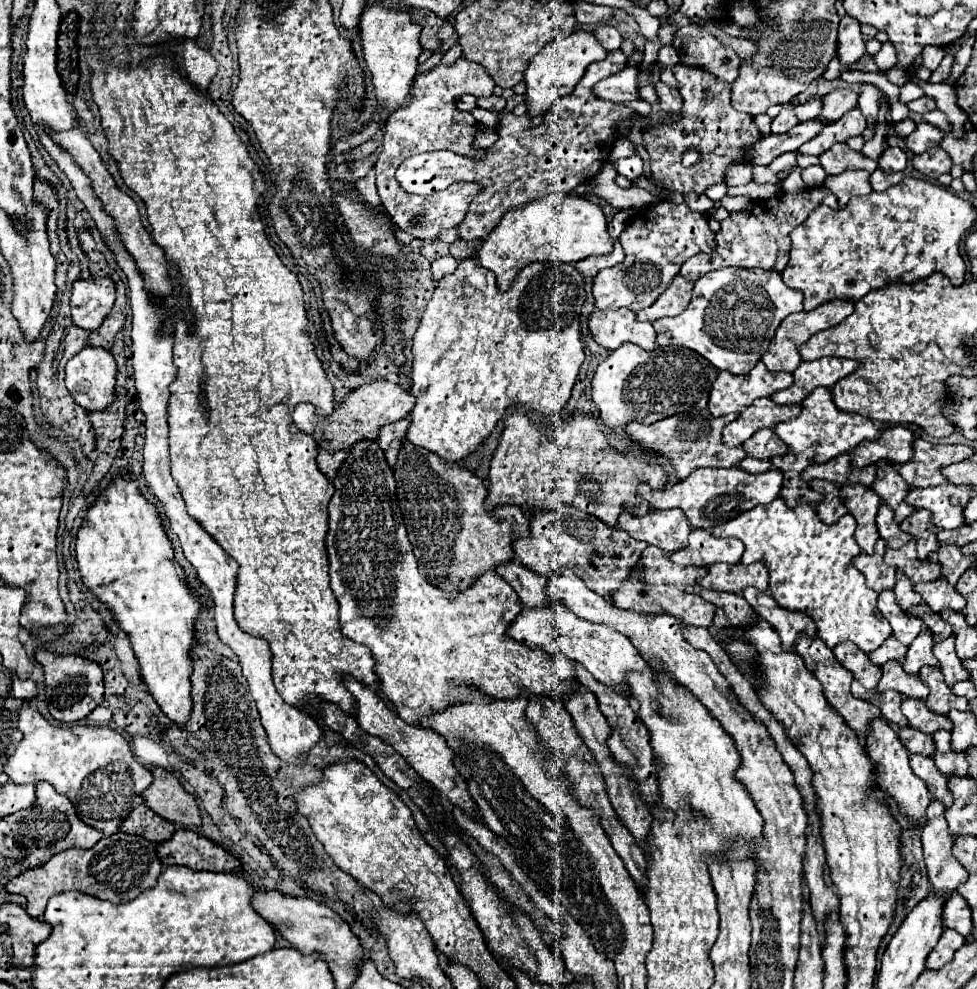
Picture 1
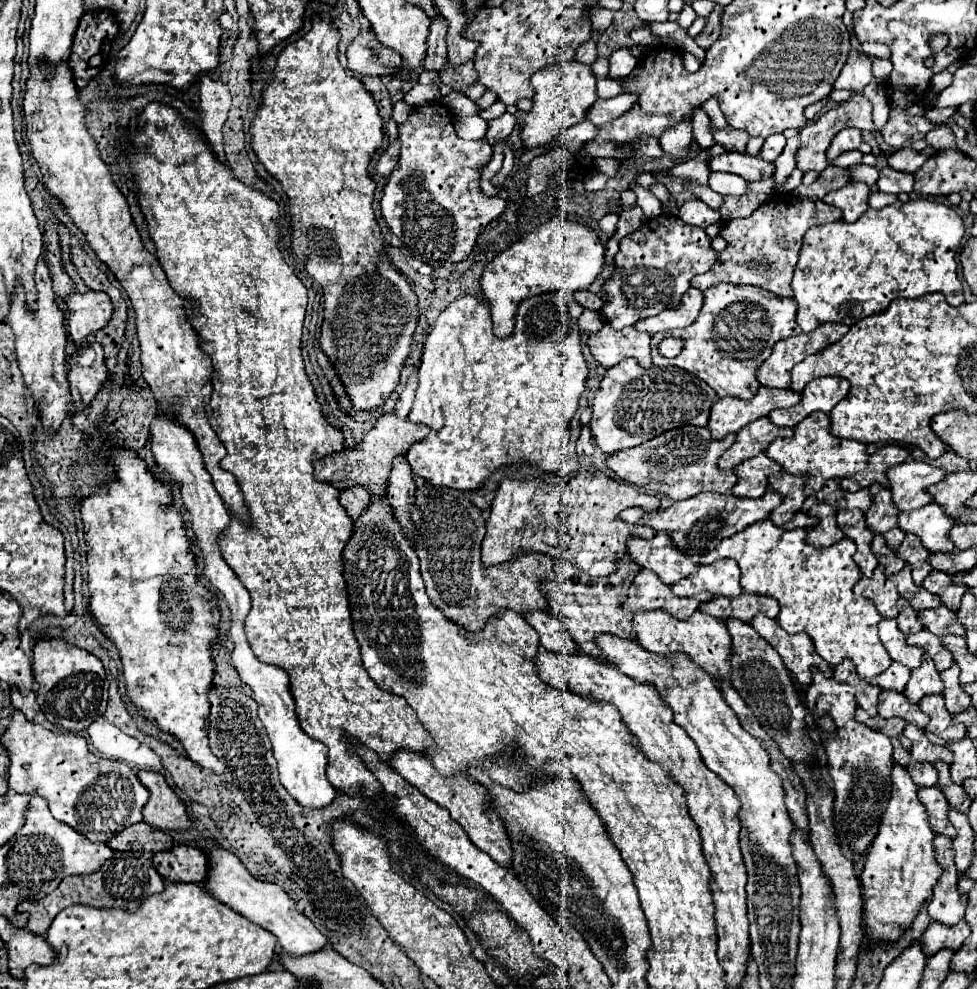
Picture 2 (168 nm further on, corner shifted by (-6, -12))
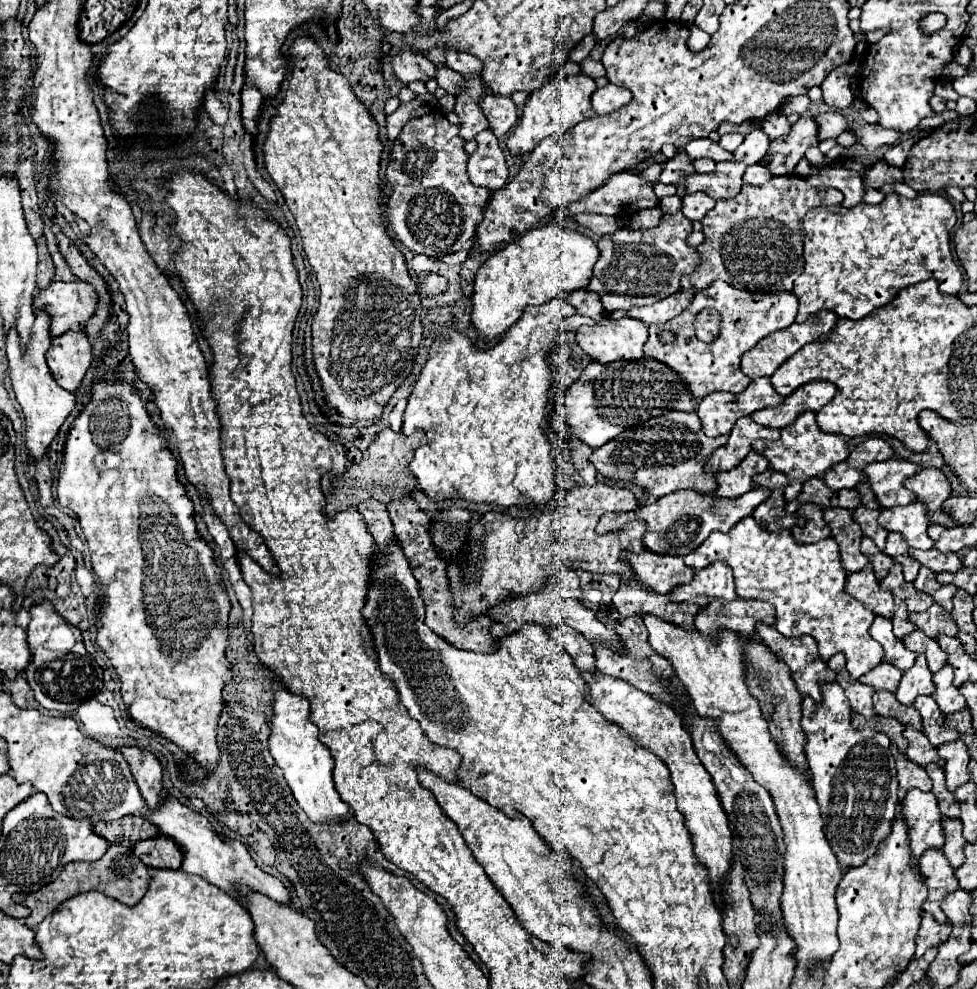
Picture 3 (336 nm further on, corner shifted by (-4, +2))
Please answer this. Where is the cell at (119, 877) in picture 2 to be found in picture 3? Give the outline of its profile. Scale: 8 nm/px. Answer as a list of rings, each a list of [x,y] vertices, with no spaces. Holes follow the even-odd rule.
[[[112,844],[108,848],[108,852],[100,860],[96,860],[96,862],[70,862],[52,884],[40,888],[34,894],[14,894],[12,900],[30,908],[30,916],[26,918],[26,926],[36,930],[36,926],[48,914],[52,914],[64,900],[68,900],[68,898],[72,898],[72,896],[76,896],[80,892],[96,890],[96,892],[102,892],[102,894],[126,904],[126,906],[138,904],[144,898],[148,882],[150,882],[150,874],[148,872],[150,872],[148,866],[142,864],[142,860],[134,856],[132,848],[122,846],[122,844]]]

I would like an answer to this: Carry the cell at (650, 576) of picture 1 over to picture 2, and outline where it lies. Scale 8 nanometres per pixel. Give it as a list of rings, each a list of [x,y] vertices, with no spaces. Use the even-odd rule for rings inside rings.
[[[642,568],[636,574],[636,578],[628,590],[628,598],[622,606],[632,612],[664,608],[670,614],[674,614],[676,618],[684,620],[698,608],[698,604],[700,604],[698,600],[676,596],[672,592],[672,586],[664,586],[664,582],[660,582],[660,578],[656,578],[656,574],[652,574],[652,570]]]

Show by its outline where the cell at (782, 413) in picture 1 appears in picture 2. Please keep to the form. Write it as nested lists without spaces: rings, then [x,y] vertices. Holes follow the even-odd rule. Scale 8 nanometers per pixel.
[[[760,418],[760,422],[752,422],[752,426],[744,426],[740,434],[736,434],[736,442],[724,452],[718,460],[720,468],[736,468],[744,458],[752,458],[760,452],[764,452],[776,438],[780,436],[792,436],[794,428],[782,428],[782,426],[772,426],[768,418]]]

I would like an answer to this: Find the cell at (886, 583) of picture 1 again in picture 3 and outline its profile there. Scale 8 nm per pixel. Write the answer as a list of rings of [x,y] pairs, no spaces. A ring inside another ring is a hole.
[[[870,564],[860,572],[848,574],[846,592],[854,596],[858,602],[862,602],[866,608],[870,608],[870,612],[874,612],[876,616],[884,616],[884,618],[894,616],[892,594],[890,590],[880,588],[880,582],[876,580]]]

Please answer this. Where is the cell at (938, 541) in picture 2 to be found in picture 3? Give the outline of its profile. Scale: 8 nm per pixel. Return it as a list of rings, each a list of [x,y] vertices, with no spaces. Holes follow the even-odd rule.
[[[912,502],[910,506],[902,508],[882,510],[878,516],[878,524],[888,532],[900,532],[910,548],[930,550],[934,546],[934,542],[926,534],[926,528],[930,524],[926,516],[926,506],[920,502]]]

